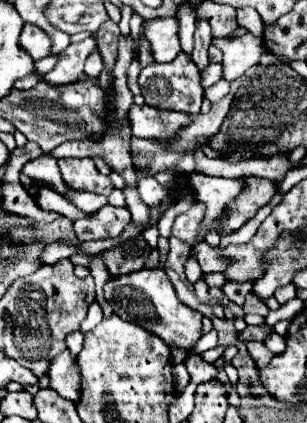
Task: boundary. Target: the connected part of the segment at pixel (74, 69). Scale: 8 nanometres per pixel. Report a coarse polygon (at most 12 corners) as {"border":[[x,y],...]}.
{"border":[[93,37],[71,43],[45,75],[53,87],[79,81]]}

